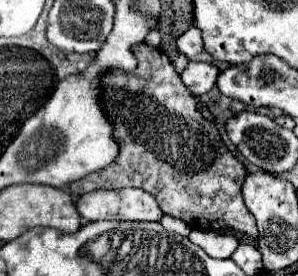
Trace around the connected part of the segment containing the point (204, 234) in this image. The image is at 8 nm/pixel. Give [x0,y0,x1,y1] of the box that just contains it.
[189,229,239,259]

